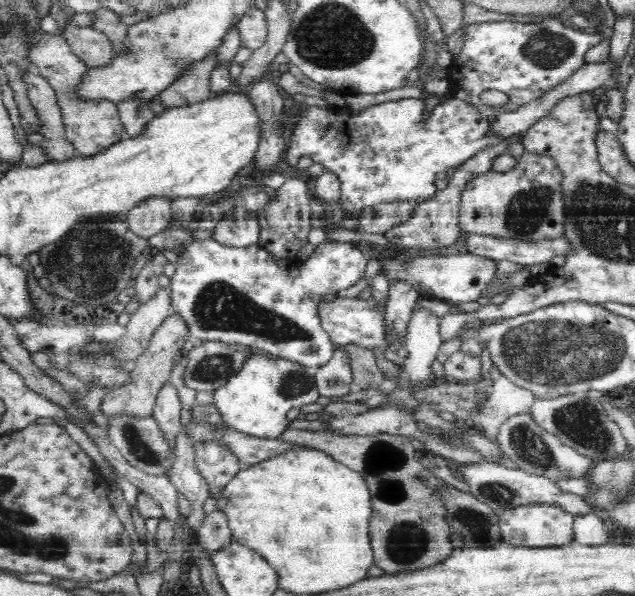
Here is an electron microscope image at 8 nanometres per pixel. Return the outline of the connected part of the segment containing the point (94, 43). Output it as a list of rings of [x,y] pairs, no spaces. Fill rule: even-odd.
[[[69,17],[60,36],[71,46],[72,52],[89,67],[105,66],[106,63],[112,62],[114,50],[108,37],[101,31],[91,26],[72,25]]]

